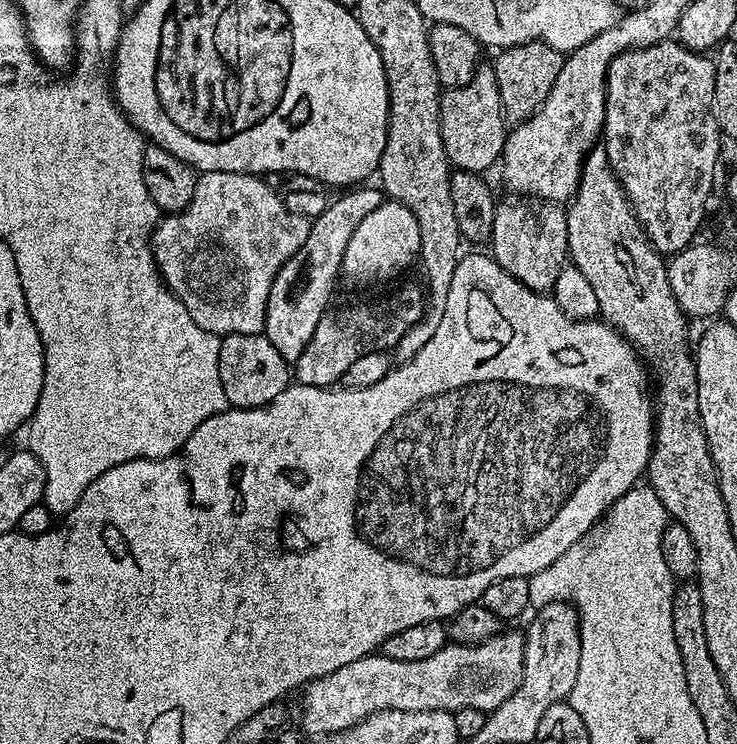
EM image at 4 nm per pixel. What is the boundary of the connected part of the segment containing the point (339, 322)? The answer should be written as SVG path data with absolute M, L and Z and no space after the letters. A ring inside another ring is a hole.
M419 283L416 284L408 284L373 304L356 304L353 308L333 307L325 312L318 322L318 330L314 330L314 338L306 342L306 350L302 350L294 362L295 383L331 389L337 382L343 381L346 369L357 358L362 358L362 354L388 352L395 348L398 338L402 338L402 334L406 334L406 330L424 316L426 292Z

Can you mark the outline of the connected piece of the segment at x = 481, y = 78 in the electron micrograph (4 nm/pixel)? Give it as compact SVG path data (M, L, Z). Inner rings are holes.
M492 66L477 68L474 78L461 88L447 89L440 98L440 129L442 146L448 155L449 165L462 172L487 173L492 163L504 154L506 121L500 111L500 95L496 69Z

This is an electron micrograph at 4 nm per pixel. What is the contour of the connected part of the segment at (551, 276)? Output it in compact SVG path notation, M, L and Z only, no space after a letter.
M528 198L501 199L494 214L494 230L490 241L492 259L522 286L541 294L551 293L558 274L566 267L568 213L556 202L533 202Z

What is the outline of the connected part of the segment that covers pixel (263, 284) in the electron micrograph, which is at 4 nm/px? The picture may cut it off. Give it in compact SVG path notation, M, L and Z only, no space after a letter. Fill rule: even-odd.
M205 172L197 179L194 198L190 198L188 205L181 212L165 215L157 223L150 241L152 256L156 259L156 269L160 272L161 280L178 297L182 306L186 306L190 318L194 318L194 322L198 322L198 326L202 326L202 330L213 332L221 338L234 334L260 334L264 330L266 302L270 294L270 286L274 282L278 270L282 270L282 266L297 252L302 246L302 242L306 242L309 223L310 221L306 218L298 218L298 214L290 214L290 210L286 210L281 193L271 189L267 179L261 178L259 175L246 172Z

